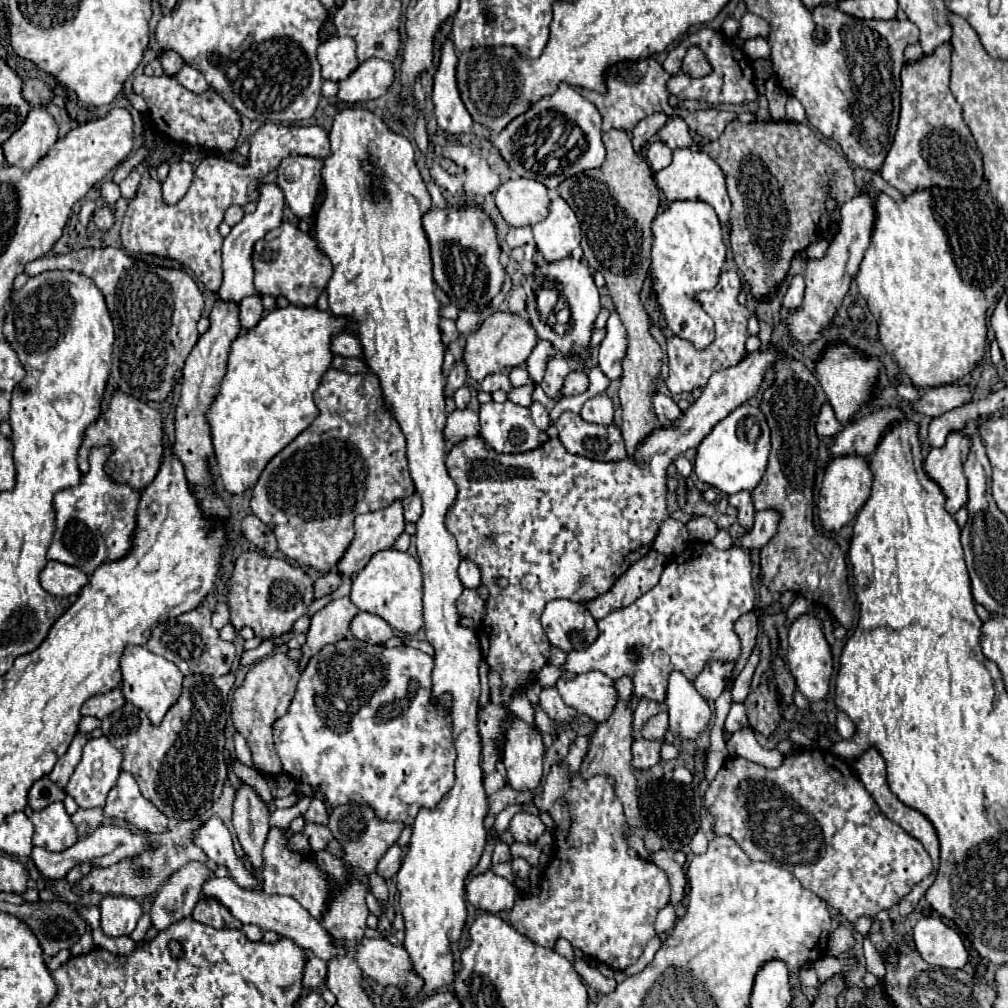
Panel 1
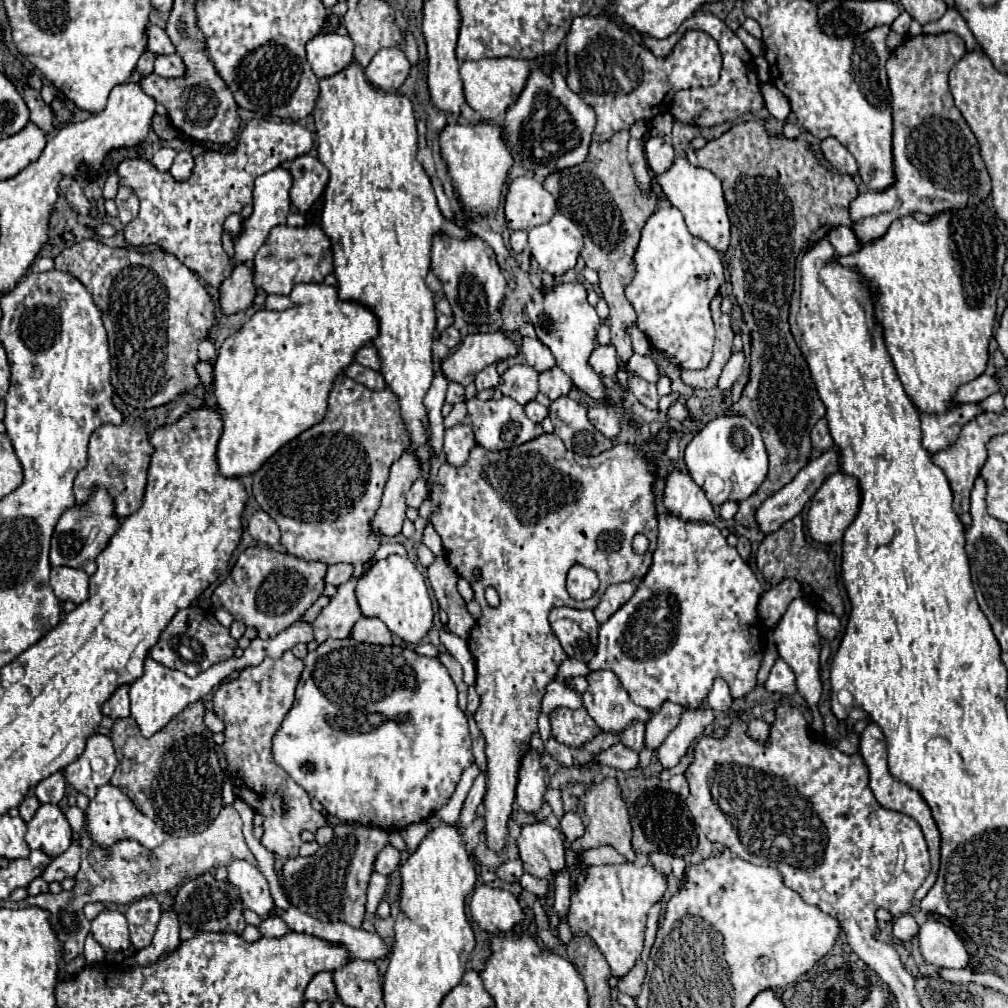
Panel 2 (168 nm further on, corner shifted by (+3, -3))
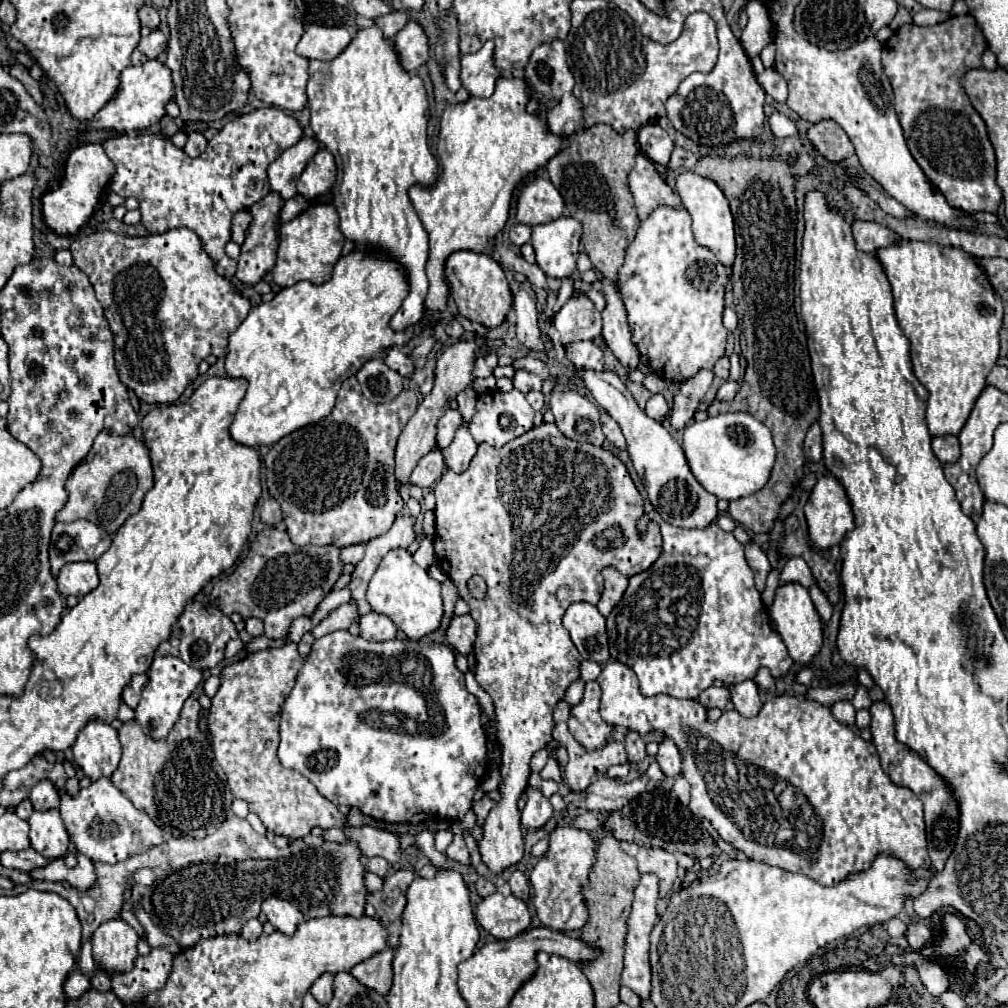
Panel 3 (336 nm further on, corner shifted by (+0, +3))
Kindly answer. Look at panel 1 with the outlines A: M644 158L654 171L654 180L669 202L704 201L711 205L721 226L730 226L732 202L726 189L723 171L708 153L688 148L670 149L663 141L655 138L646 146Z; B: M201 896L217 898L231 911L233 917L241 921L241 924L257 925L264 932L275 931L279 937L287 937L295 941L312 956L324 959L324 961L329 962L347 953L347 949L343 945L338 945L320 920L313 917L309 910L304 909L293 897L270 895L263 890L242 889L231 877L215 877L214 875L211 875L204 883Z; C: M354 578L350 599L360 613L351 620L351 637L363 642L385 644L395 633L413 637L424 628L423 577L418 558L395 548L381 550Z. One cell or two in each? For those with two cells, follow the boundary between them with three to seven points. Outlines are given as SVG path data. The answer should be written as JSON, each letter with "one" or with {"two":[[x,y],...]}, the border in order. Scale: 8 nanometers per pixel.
{"A":{"two":[[673,150],[670,163],[654,173]]},"B":"one","C":{"two":[[360,612],[366,611],[377,614],[395,632]]}}

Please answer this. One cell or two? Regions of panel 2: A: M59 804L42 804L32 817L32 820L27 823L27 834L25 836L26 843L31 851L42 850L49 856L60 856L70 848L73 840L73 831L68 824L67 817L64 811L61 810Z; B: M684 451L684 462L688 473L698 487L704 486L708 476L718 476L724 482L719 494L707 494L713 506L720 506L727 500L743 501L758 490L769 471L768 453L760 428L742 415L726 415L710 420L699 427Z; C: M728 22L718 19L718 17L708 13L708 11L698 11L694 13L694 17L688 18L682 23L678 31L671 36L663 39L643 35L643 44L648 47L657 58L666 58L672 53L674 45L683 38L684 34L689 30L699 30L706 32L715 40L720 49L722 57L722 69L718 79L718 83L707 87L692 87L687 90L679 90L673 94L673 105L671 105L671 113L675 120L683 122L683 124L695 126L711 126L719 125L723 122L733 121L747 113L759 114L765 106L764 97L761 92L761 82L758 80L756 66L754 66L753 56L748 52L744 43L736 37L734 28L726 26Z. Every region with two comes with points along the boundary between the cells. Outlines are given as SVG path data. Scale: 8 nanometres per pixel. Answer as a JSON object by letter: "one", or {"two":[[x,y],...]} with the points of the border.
{"A":"one","B":"one","C":"one"}

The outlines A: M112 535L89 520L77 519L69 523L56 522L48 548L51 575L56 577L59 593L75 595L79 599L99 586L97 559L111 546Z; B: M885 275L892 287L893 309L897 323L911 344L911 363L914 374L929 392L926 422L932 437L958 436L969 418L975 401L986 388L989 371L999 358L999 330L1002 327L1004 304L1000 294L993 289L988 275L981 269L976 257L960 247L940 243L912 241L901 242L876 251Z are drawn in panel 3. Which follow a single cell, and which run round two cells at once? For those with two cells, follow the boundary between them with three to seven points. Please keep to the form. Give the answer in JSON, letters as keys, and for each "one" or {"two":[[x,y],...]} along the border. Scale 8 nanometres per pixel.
{"A":{"two":[[95,561],[83,560],[66,563],[56,576]]},"B":"one"}

